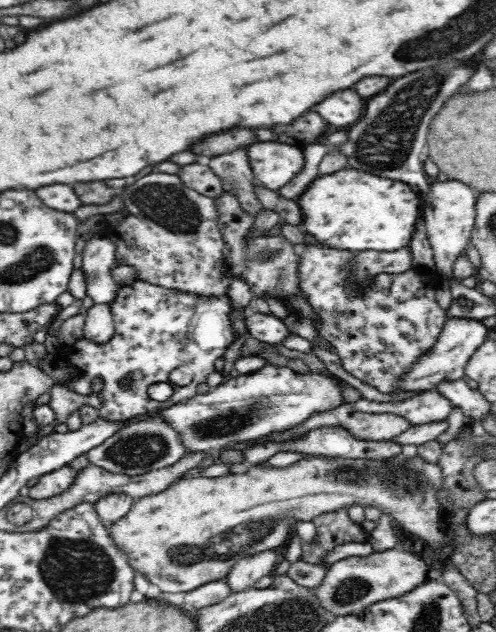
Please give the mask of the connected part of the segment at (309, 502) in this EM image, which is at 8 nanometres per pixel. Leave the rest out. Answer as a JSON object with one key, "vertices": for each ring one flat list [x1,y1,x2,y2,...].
{"vertices":[[402,456,394,457,390,459,388,463,381,463,380,461,367,461,366,459,342,459,340,457,333,459,304,459,304,461,298,461,290,467,283,469,271,467,268,464,256,464,246,474,229,474,226,477,216,477,210,479,210,477,196,477,184,479,184,481,178,481,176,485,168,487,166,491,162,491,156,495,148,495,144,498,138,498,132,504,130,511,118,519,118,521,111,522,106,525,108,528,108,536,112,538,112,542,121,549,129,560,129,565,135,572,142,572,146,579,150,580,150,583,158,586,158,589,162,593,186,593,200,587,201,585,224,580,228,571,238,563,240,559,252,557,258,553,264,553,264,551,280,550,284,544,288,542,292,532,294,531,294,523,296,521,304,520,311,521,316,515,322,515,322,513,328,513,328,511,336,511,340,507,349,507,352,503,358,503,358,505,374,505,378,507,383,513,388,513,395,521,395,525,398,529,404,529,410,533,421,537,427,545,430,545,434,552,439,549,440,541,444,539,445,535,440,531,439,526,439,505,436,500,436,493,441,491,442,481,440,481,439,471,436,465,429,465,423,463,421,459,414,457,412,461,405,461]]}

